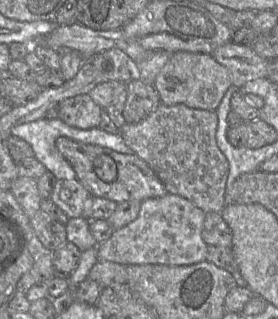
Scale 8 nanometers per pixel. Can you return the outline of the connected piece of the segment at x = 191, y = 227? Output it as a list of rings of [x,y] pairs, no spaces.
[[[167,193],[141,202],[137,218],[119,228],[97,245],[98,261],[122,265],[162,264],[192,265],[206,260],[208,245],[202,238],[206,212],[188,199]]]

